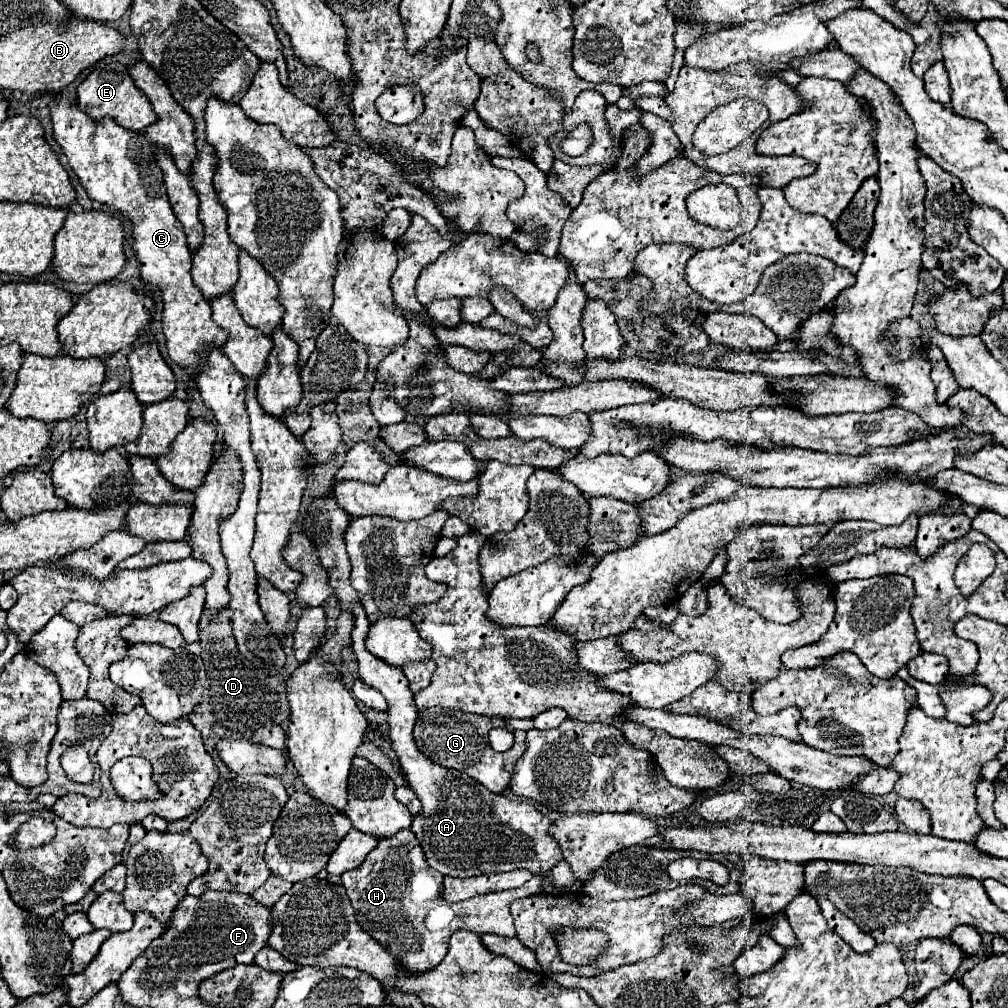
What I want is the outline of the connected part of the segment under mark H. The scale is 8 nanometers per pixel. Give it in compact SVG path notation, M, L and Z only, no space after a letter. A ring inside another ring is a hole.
M400 830L392 838L382 838L378 846L366 856L360 868L342 874L342 884L356 910L356 922L378 944L398 958L398 964L408 974L422 974L440 964L448 952L448 938L452 932L464 928L476 934L500 934L516 936L510 916L510 902L522 896L542 892L544 874L534 874L524 886L488 892L464 902L448 902L442 896L444 876L432 870L418 844L418 838L410 830Z

